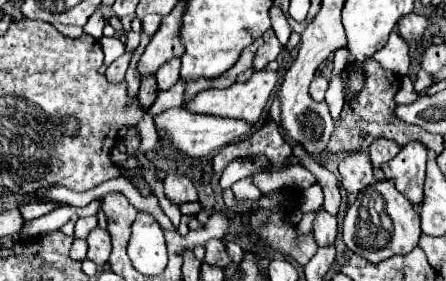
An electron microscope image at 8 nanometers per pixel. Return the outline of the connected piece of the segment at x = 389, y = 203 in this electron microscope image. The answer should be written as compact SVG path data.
M378 181L362 189L356 201L348 207L342 225L342 239L352 253L370 263L380 263L394 255L406 255L418 245L420 217L416 207L412 207L410 201L396 191L394 181Z

